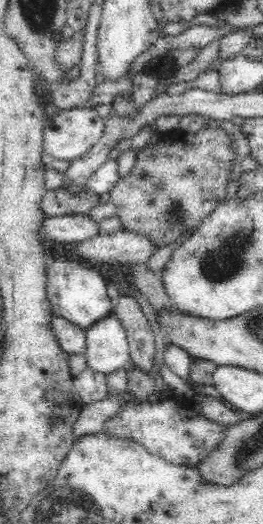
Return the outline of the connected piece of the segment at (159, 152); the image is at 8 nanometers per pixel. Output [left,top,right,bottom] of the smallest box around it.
[106,128,235,248]

